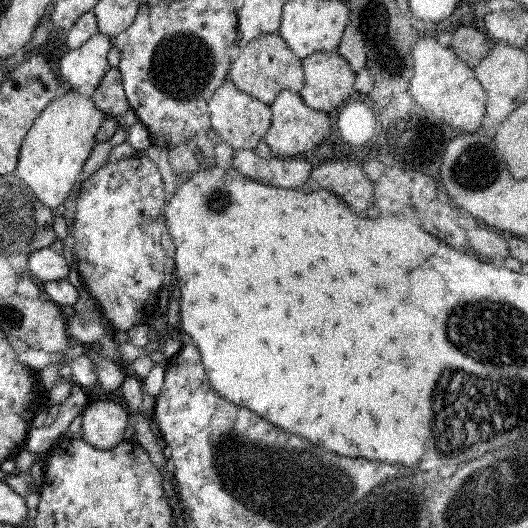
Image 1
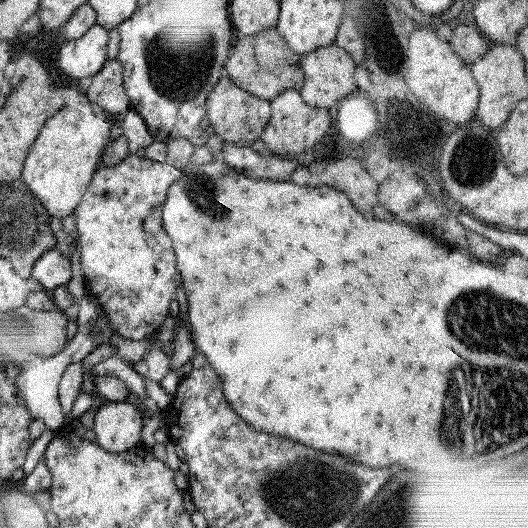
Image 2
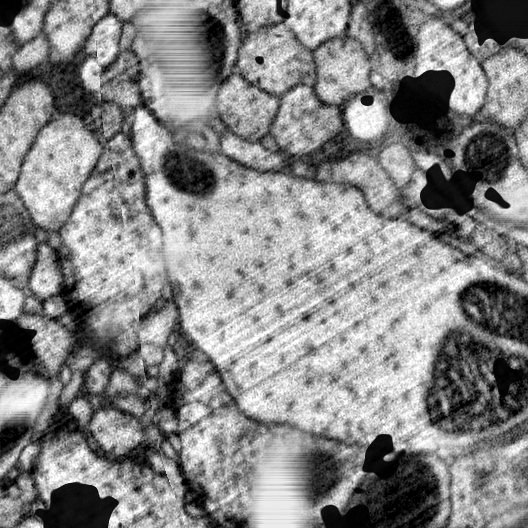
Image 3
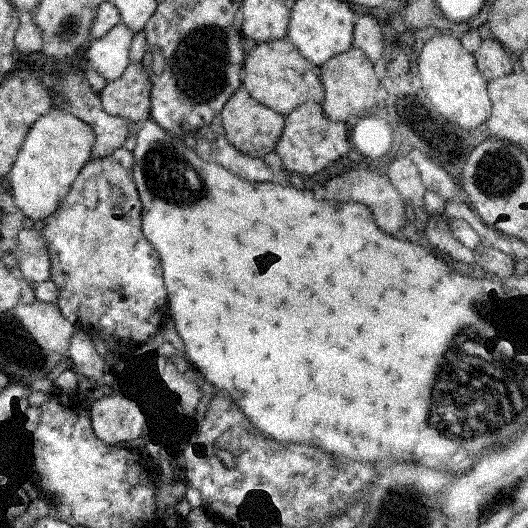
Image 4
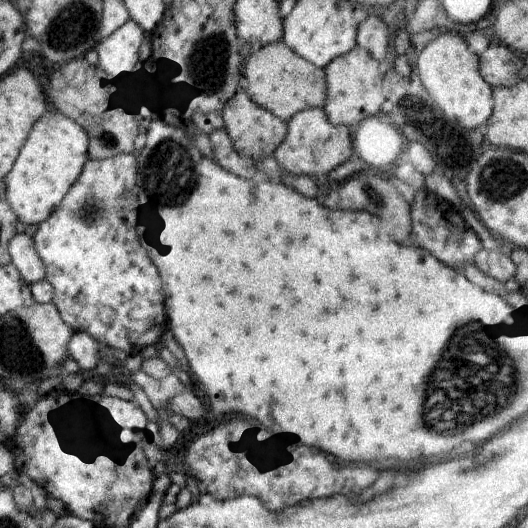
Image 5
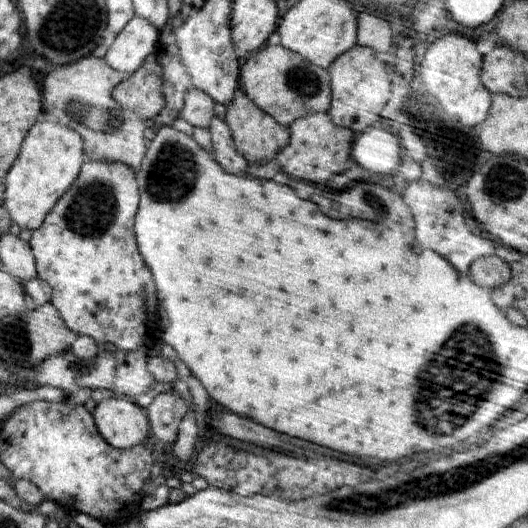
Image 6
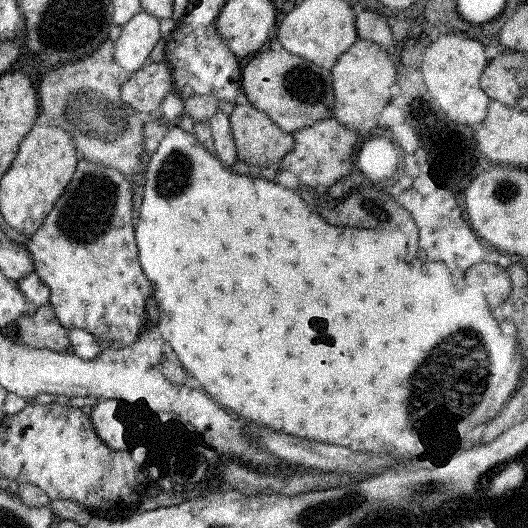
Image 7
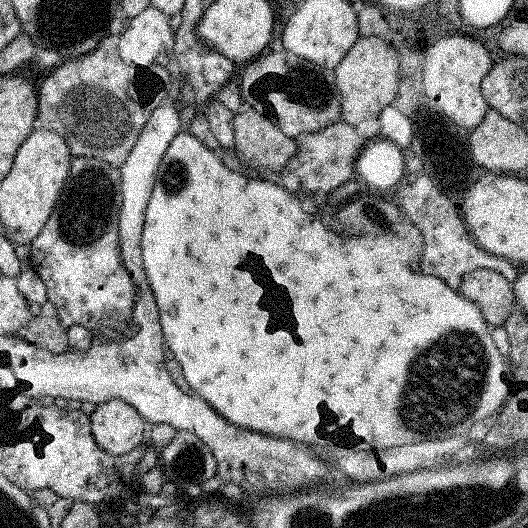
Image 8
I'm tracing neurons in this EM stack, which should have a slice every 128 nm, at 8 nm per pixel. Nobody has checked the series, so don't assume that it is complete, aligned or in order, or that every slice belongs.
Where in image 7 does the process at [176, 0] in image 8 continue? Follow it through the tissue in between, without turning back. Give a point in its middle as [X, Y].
[157, 0]

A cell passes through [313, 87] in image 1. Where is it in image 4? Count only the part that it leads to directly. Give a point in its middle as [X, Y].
[351, 85]

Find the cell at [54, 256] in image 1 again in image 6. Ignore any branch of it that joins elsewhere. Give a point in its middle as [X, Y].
[17, 255]

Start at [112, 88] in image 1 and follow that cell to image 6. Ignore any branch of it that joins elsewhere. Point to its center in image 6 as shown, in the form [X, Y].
[142, 92]

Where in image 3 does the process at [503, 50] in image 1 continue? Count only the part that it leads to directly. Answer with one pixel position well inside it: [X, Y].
[513, 87]

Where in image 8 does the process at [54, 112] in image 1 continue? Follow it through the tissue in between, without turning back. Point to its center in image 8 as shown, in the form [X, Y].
[40, 168]

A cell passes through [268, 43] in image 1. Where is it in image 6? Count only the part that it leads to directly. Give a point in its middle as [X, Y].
[283, 84]

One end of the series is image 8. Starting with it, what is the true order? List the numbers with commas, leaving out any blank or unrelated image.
8, 7, 6, 5, 4, 3, 2, 1

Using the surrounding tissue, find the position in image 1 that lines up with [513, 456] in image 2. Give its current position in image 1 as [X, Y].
[505, 450]

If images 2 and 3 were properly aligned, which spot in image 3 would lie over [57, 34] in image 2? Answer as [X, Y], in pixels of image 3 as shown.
[68, 54]

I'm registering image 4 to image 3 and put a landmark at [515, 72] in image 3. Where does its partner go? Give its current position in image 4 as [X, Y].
[518, 86]

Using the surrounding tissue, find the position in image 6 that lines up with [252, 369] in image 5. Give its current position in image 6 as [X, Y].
[252, 369]

